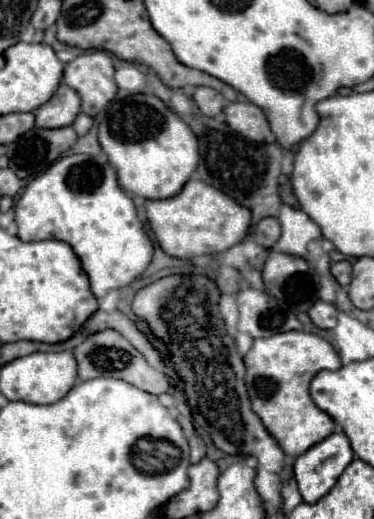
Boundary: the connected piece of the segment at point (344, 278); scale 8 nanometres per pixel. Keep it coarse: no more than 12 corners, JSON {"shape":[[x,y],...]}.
{"shape":[[351,263],[331,265],[331,273],[341,287],[351,283]]}

